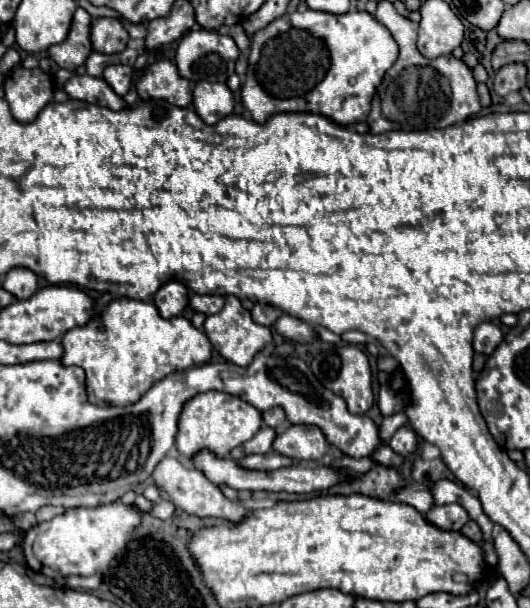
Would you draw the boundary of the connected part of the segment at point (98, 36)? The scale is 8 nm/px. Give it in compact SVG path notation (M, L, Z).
M95 19L91 23L91 43L99 53L119 53L127 47L129 35L119 19Z

